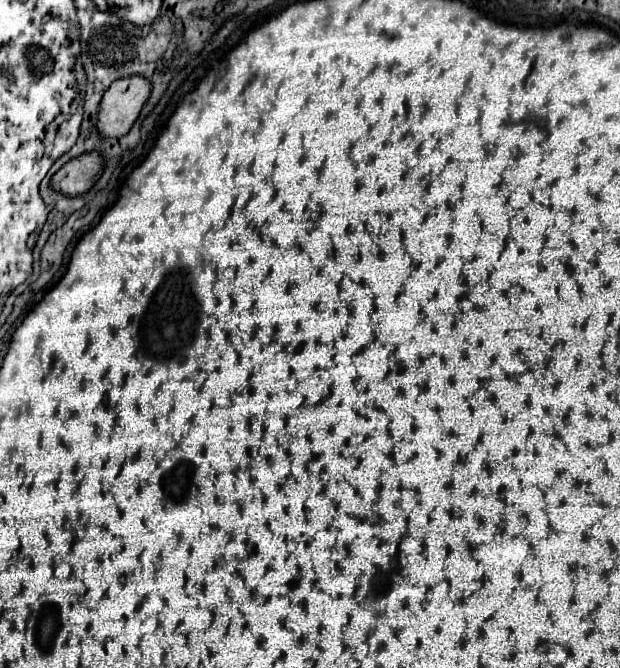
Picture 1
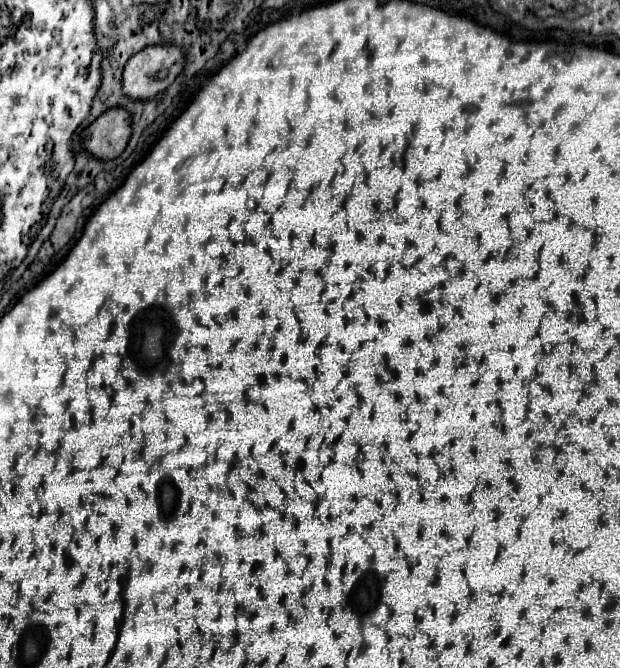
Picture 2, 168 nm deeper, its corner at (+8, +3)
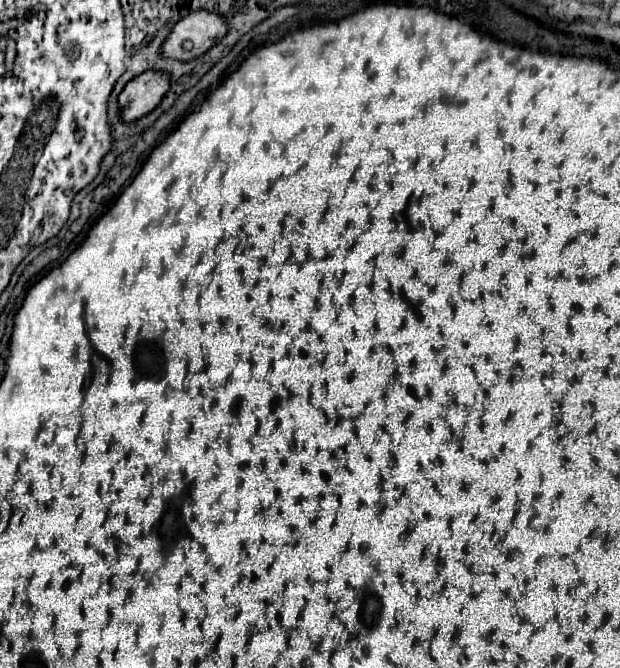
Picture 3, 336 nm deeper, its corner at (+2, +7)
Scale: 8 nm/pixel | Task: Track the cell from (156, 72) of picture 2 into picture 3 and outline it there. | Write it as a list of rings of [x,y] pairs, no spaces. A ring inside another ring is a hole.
[[[206,10],[184,16],[162,42],[160,58],[190,62],[210,50],[226,34],[226,20]]]

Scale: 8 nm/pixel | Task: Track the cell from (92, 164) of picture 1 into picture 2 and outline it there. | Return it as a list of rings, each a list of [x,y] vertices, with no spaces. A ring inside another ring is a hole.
[[[110,108],[98,116],[84,132],[86,150],[104,160],[112,160],[126,148],[132,136],[132,116],[126,108]]]

